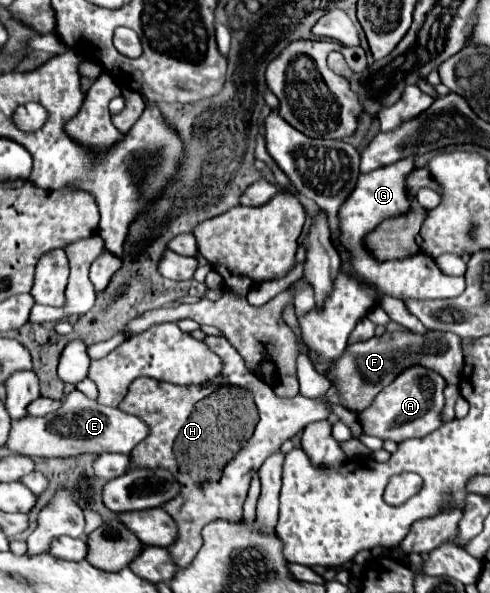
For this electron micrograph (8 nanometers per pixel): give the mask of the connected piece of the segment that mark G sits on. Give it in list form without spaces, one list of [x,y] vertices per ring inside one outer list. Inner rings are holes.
[[[414,156],[402,158],[390,166],[382,166],[374,172],[360,174],[356,188],[346,198],[342,208],[338,210],[338,238],[336,242],[346,248],[348,262],[352,264],[352,274],[338,272],[334,278],[334,290],[322,306],[314,306],[308,314],[298,316],[300,332],[304,344],[322,354],[324,360],[338,358],[348,342],[350,332],[354,326],[372,312],[380,296],[392,296],[398,300],[430,300],[430,298],[454,298],[464,292],[464,278],[462,276],[446,276],[440,272],[436,262],[424,252],[410,254],[402,260],[378,260],[366,246],[366,236],[376,230],[384,220],[404,216],[410,210],[408,198],[408,176],[414,170]]]

